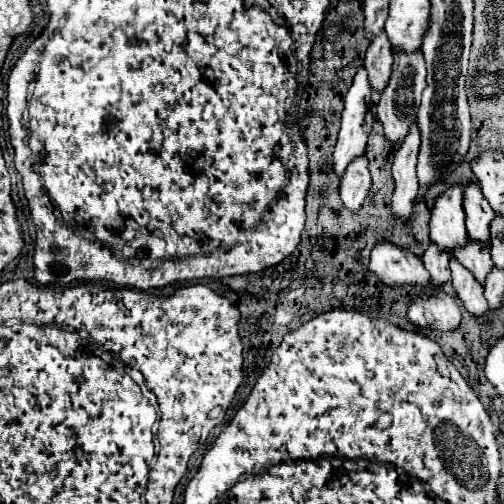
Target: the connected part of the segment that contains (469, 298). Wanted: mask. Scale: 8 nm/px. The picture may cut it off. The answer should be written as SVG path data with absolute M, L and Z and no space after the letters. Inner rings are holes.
M450 258L450 272L452 272L452 286L462 300L464 308L474 316L488 314L488 302L484 298L484 286L472 278L472 272L464 268L456 258Z

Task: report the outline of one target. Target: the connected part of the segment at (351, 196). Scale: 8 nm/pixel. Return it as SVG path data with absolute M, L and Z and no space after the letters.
M360 156L354 158L344 174L340 176L340 198L346 208L358 212L366 194L370 190L370 172L368 172L368 158Z

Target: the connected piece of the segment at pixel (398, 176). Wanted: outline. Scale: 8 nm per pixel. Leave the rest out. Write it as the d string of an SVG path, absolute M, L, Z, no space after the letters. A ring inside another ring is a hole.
M414 122L408 132L408 138L400 142L392 162L392 174L396 182L396 190L392 196L392 214L396 214L400 222L406 222L410 218L414 198L418 194L418 178L416 178L418 150L420 150L420 130L418 124Z

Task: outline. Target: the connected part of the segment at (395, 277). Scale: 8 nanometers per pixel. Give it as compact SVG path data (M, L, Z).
M378 242L370 252L370 270L384 284L420 284L426 286L430 280L422 258L412 250L392 242Z

